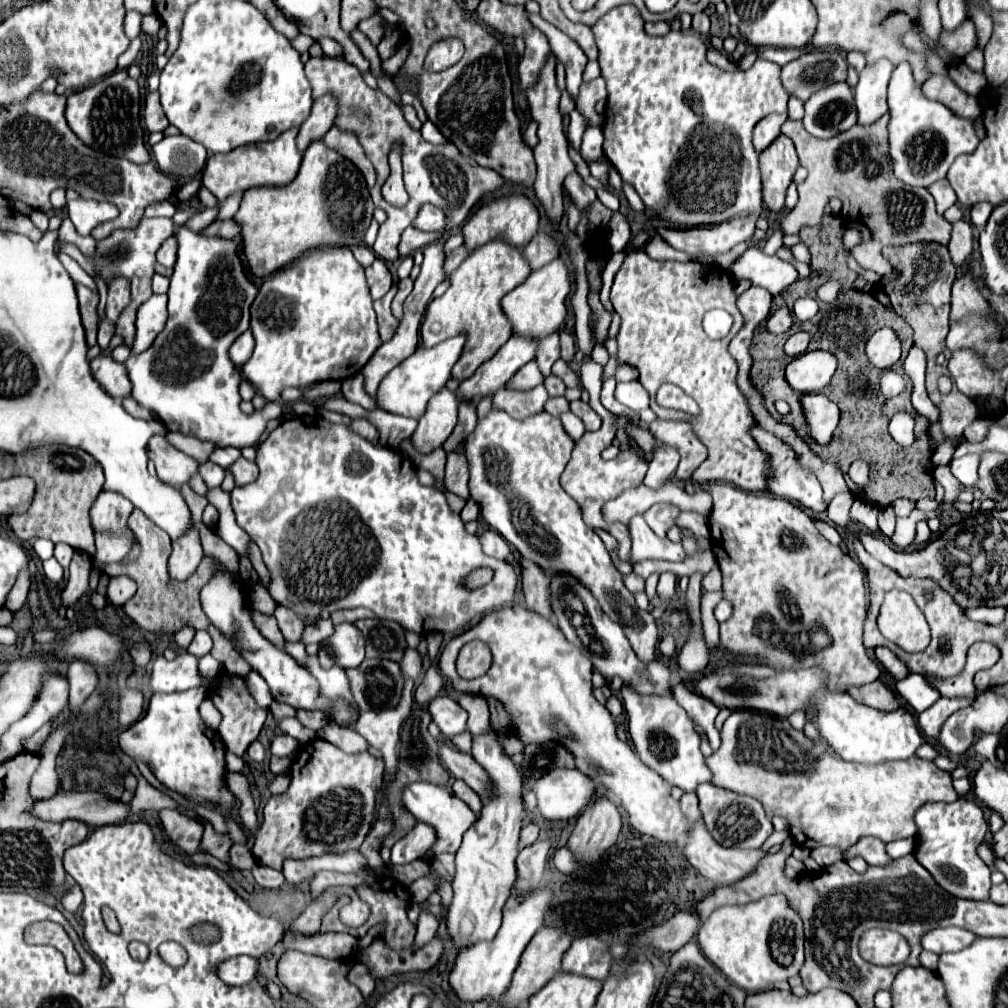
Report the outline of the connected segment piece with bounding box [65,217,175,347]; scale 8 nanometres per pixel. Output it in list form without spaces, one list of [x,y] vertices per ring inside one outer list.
[[[143,217],[137,227],[133,227],[133,229],[115,229],[111,233],[111,237],[105,237],[105,239],[97,241],[95,253],[91,257],[83,255],[75,245],[65,247],[65,253],[69,257],[73,257],[93,279],[103,279],[105,283],[109,283],[115,277],[123,277],[123,279],[129,281],[129,285],[131,285],[131,305],[127,305],[127,309],[123,309],[123,313],[119,315],[119,319],[115,323],[115,333],[123,337],[123,343],[127,347],[133,347],[137,307],[153,295],[151,279],[155,275],[155,253],[157,253],[159,245],[167,237],[171,237],[173,233],[175,233],[175,225],[173,225],[171,219],[165,219],[165,217],[147,219],[147,217]]]

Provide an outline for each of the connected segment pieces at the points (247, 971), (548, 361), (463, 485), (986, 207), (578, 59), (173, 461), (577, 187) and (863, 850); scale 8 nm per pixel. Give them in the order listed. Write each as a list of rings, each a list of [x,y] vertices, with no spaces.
[[[247,955],[231,957],[231,959],[221,961],[215,967],[215,973],[227,985],[243,985],[247,981],[257,979],[257,959],[247,957]]]
[[[551,333],[543,341],[539,341],[539,347],[535,351],[535,361],[539,365],[539,371],[549,377],[551,375],[551,365],[559,359],[559,335]]]
[[[449,453],[447,455],[447,469],[445,469],[445,487],[449,493],[457,497],[469,499],[469,465],[463,453]]]
[[[979,203],[979,205],[975,205],[975,207],[969,211],[971,225],[973,225],[977,231],[981,231],[981,229],[985,227],[985,223],[987,223],[991,211],[993,211],[993,207],[991,207],[989,203]]]
[[[529,15],[529,19],[533,25],[537,25],[547,35],[553,53],[557,55],[559,61],[563,61],[563,65],[567,69],[567,91],[573,95],[573,99],[577,99],[579,85],[583,83],[581,75],[587,65],[587,55],[581,51],[581,47],[571,37],[567,37],[555,25],[543,21],[541,15]]]
[[[153,435],[147,443],[147,457],[155,463],[157,477],[177,489],[189,481],[189,477],[197,471],[197,461],[175,449],[165,435]]]
[[[569,173],[569,175],[565,177],[565,187],[567,187],[569,193],[573,195],[575,205],[577,205],[579,211],[583,211],[591,201],[597,199],[597,197],[595,197],[595,189],[589,187],[589,185],[585,185],[583,179],[581,179],[577,173]]]
[[[863,837],[863,839],[859,839],[855,845],[851,845],[851,847],[847,847],[845,851],[843,851],[843,859],[845,861],[849,861],[849,859],[853,859],[853,857],[863,857],[869,865],[885,865],[885,863],[889,863],[891,859],[887,857],[887,853],[885,853],[885,843],[883,841],[879,841],[879,839],[875,839],[875,837]]]

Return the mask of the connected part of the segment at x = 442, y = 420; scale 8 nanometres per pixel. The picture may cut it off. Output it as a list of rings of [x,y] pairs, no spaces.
[[[441,389],[435,397],[431,397],[425,415],[419,419],[419,425],[411,435],[415,451],[427,455],[445,443],[457,423],[457,407],[459,397],[453,391]]]

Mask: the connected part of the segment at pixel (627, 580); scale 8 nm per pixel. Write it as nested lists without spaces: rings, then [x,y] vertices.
[[[635,573],[623,575],[623,583],[625,583],[625,587],[627,587],[629,591],[633,591],[633,593],[637,593],[637,591],[643,591],[643,589],[645,589],[645,579],[643,579],[643,577],[639,577],[639,575],[635,575]]]

